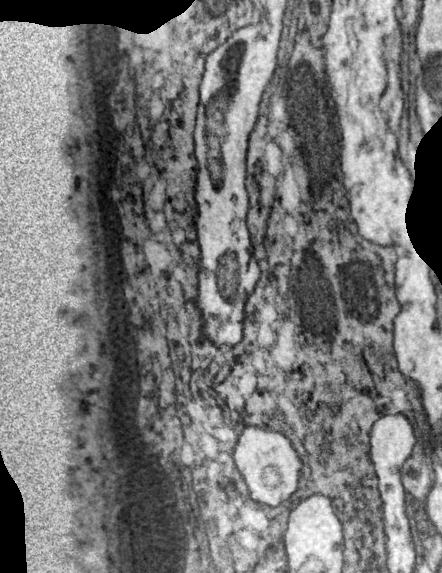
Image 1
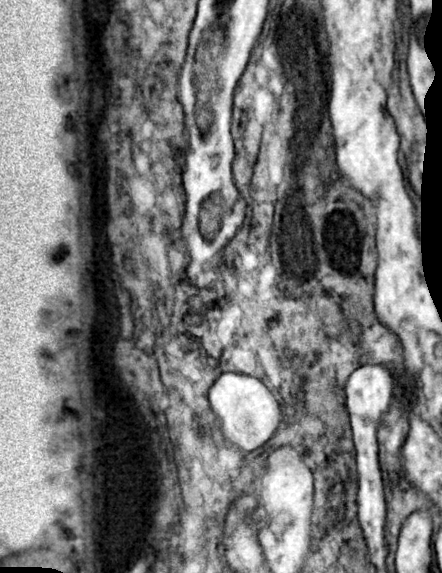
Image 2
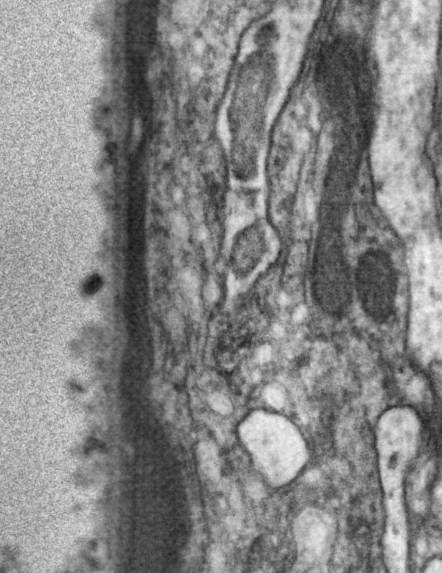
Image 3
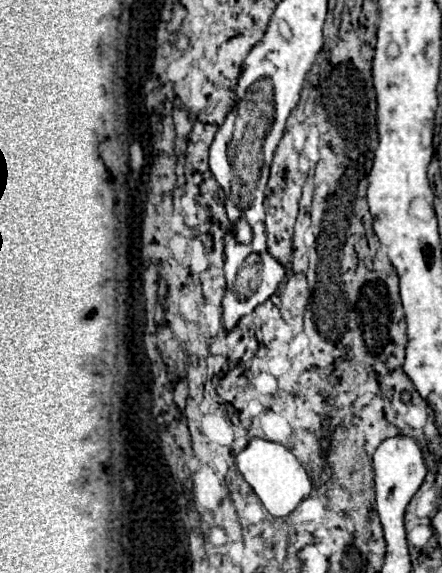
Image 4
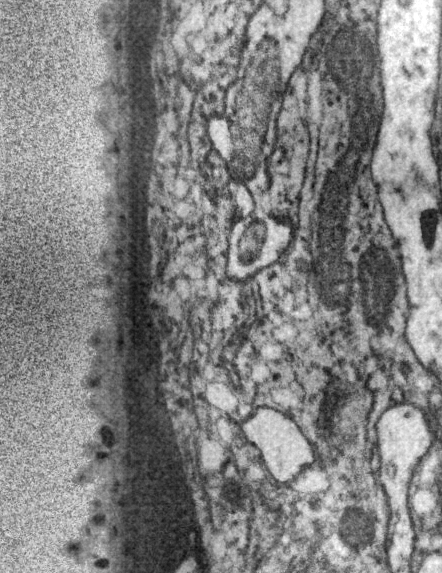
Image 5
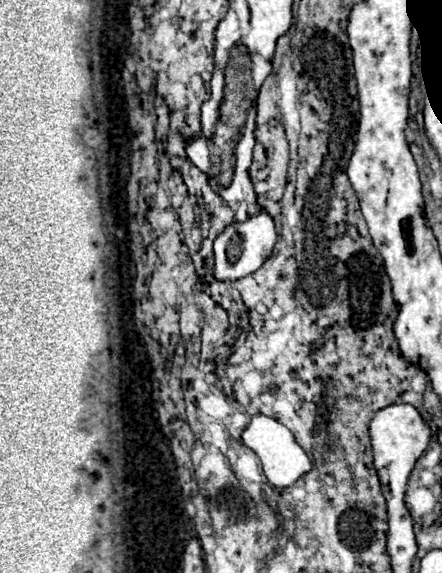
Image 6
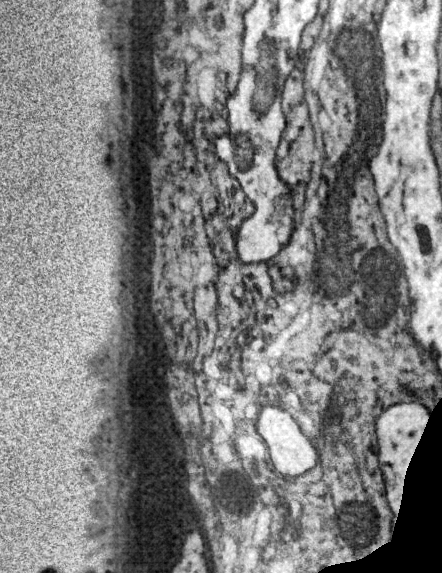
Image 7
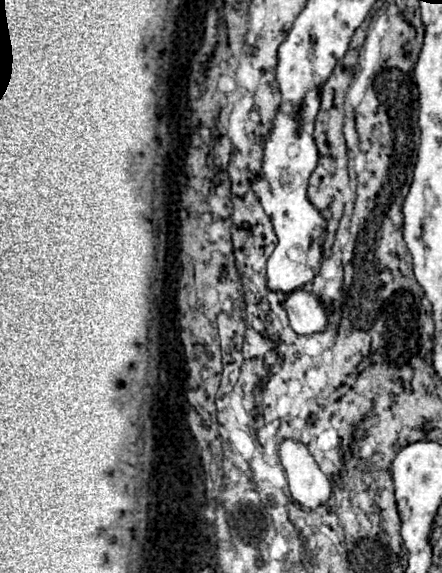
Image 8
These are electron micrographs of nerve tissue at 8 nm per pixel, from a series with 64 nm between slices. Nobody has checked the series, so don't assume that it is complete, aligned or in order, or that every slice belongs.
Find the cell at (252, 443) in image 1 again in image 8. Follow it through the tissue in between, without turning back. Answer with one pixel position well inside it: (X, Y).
(309, 487)

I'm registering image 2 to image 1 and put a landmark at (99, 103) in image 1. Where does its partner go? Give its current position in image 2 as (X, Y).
(90, 42)

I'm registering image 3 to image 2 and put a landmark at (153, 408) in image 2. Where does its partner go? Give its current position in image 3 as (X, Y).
(181, 443)

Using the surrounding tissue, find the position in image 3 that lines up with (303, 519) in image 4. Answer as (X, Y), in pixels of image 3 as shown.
(305, 488)

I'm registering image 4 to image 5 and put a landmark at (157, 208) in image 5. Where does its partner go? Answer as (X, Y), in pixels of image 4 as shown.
(155, 239)

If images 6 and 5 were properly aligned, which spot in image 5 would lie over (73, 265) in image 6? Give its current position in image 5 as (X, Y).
(90, 245)

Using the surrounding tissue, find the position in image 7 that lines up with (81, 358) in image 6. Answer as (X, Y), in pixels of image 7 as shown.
(92, 339)

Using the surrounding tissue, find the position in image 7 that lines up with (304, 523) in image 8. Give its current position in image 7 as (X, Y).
(290, 489)

